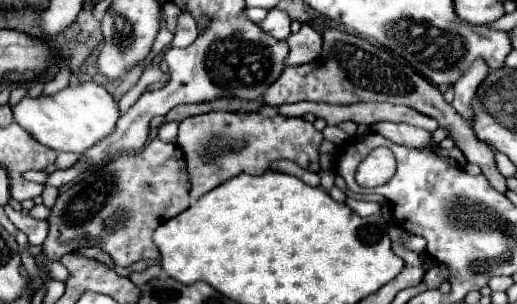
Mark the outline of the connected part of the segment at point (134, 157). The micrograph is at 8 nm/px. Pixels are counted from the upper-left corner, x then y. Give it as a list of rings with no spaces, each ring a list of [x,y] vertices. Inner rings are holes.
[[[154,138],[136,154],[122,154],[108,164],[92,168],[76,186],[70,186],[58,196],[48,218],[50,234],[42,252],[50,260],[60,260],[60,256],[78,250],[82,242],[100,238],[100,248],[106,250],[118,266],[130,266],[142,258],[158,258],[158,250],[152,244],[152,232],[160,222],[178,216],[190,206],[188,192],[190,180],[184,154],[174,144]],[[122,194],[126,196],[122,198]],[[160,198],[166,200],[162,206]],[[116,210],[124,210],[124,222],[112,232],[104,228],[104,222]]]

